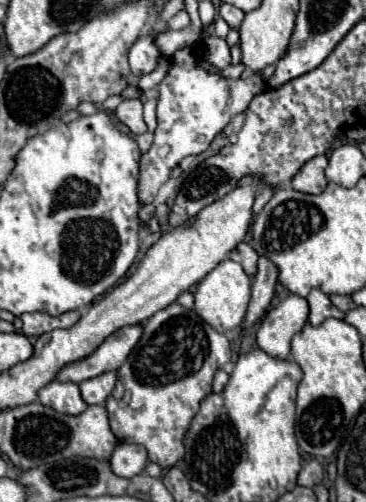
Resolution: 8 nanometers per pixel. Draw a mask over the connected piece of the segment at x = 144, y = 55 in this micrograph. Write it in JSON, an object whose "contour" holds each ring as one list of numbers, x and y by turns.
{"contour":[[150,32,146,36,140,36,134,46,130,48,130,70,134,76,148,74,156,68,156,62,160,58,158,48,154,46,156,32]]}

